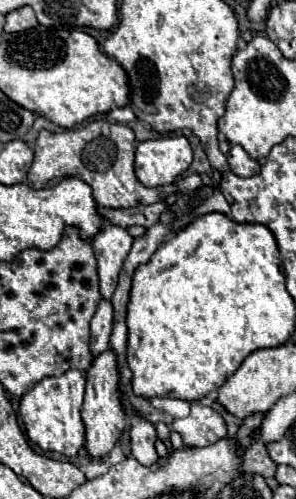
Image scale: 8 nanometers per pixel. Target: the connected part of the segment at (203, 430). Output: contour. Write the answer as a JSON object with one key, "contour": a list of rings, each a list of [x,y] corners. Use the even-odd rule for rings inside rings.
{"contour":[[[197,402],[191,404],[191,412],[187,418],[173,420],[171,426],[175,432],[183,436],[185,444],[213,444],[219,436],[227,436],[225,420],[209,406],[199,406]]]}

